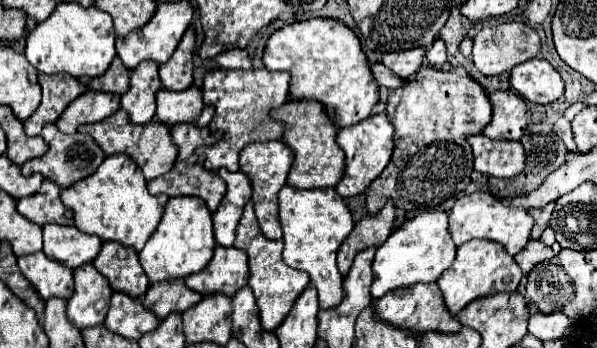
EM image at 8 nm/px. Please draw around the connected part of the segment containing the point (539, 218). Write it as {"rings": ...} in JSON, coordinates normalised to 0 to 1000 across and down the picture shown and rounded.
{"rings":[[[918,586],[918,592],[911,592],[911,598],[898,598],[898,603],[884,603],[884,615],[894,626],[894,655],[891,655],[891,667],[888,667],[888,690],[898,690],[898,684],[905,684],[905,672],[911,667],[911,655],[918,649],[918,632],[921,632],[921,615],[925,615],[925,603],[928,603],[928,586]]]}

